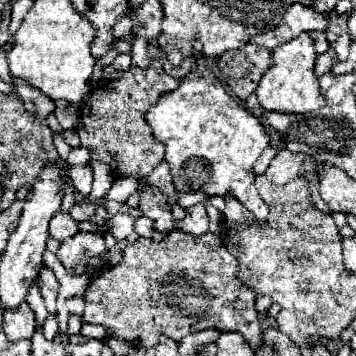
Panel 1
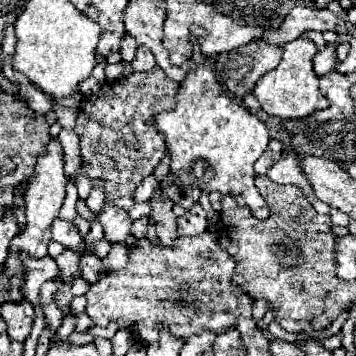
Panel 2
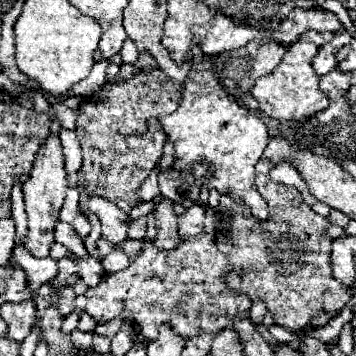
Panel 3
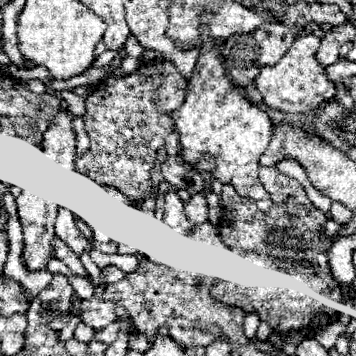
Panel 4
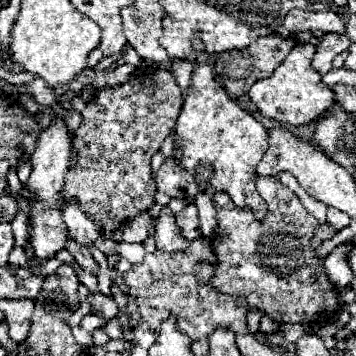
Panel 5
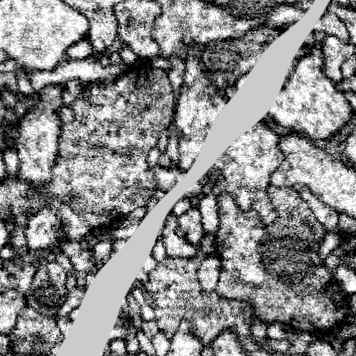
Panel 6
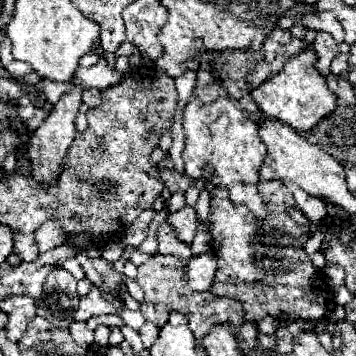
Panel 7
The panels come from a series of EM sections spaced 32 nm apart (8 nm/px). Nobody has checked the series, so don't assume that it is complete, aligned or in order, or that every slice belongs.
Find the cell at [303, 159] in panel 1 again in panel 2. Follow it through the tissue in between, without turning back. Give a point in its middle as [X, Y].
[288, 171]

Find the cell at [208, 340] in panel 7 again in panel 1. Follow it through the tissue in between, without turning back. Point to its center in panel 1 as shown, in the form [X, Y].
[235, 354]

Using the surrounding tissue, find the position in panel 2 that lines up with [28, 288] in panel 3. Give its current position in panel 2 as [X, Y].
[28, 288]

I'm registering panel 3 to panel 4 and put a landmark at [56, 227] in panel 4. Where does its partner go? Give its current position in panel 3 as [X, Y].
[62, 215]

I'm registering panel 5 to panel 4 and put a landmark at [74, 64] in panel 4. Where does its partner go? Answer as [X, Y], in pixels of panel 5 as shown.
[69, 74]

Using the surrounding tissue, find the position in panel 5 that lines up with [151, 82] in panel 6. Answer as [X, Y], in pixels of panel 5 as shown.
[156, 85]

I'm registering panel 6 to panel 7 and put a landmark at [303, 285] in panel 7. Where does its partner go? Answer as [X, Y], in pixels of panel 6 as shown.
[315, 292]

